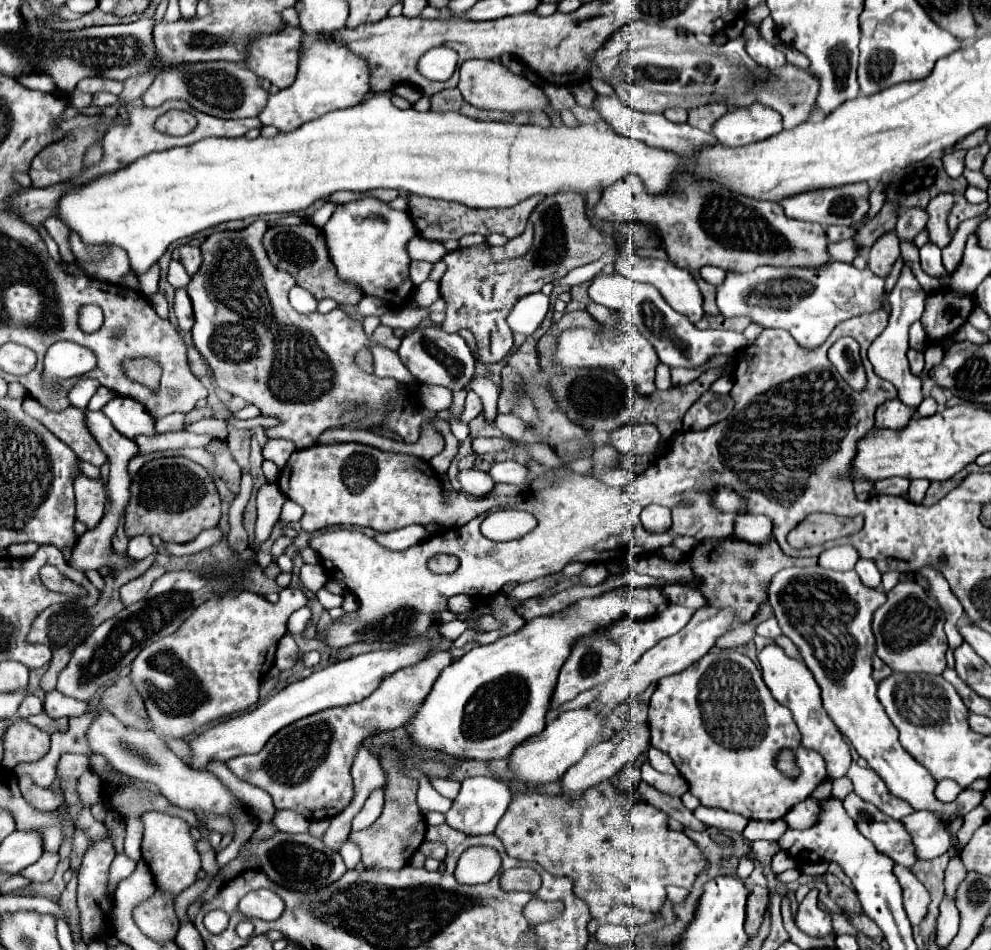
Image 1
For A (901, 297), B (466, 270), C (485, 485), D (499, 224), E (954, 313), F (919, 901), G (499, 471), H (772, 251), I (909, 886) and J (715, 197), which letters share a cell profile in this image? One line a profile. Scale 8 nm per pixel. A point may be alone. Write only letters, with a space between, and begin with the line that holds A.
A
B
C
D
E
F I
G
H J

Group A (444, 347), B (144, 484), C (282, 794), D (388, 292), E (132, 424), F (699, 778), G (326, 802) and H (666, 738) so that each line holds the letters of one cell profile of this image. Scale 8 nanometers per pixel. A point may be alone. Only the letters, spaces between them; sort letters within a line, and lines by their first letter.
A
B
C G
D
E
F H

